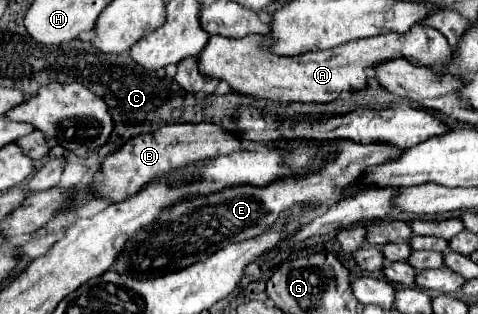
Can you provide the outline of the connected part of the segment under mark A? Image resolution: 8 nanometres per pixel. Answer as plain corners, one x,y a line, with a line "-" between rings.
424,24
412,26
412,30
408,34
382,34
380,38
364,38
360,42
348,42
348,44
332,48
332,50
320,50
320,52
298,54
298,56
272,54
266,44
272,44
272,40
266,36
260,36
260,34
252,34
252,36
240,38
240,40
210,36
208,44
200,52
200,72
206,76
220,78
220,80
228,82
236,92
242,92
242,94
248,94
254,98
266,98
266,100
276,100
276,102
332,102
332,100
340,98
340,92
354,94
354,92
366,90
368,88
366,70
370,70
382,62
388,62
394,58
404,58
410,64
432,68
432,66
448,64
448,58
452,56
452,50
450,50
444,34
440,34
438,30
424,26

